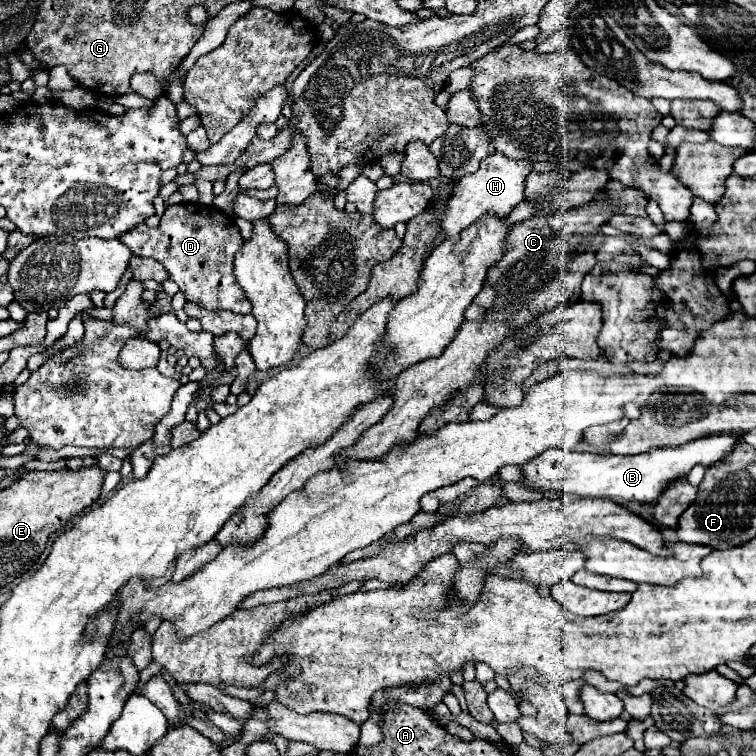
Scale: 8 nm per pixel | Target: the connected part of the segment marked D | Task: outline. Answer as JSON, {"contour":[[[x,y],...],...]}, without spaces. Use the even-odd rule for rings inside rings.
{"contour":[[[192,202],[174,204],[166,208],[156,228],[138,224],[130,232],[124,232],[120,240],[132,250],[132,254],[158,260],[190,302],[202,304],[208,310],[250,314],[250,300],[234,278],[234,254],[242,248],[242,236],[234,218],[218,208]]]}

